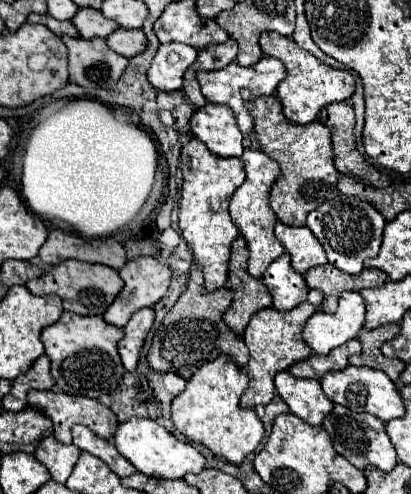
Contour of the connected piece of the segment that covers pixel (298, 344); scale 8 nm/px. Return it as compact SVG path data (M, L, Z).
M306 302L288 312L264 308L250 318L250 322L244 330L244 342L250 350L250 362L246 364L246 374L250 378L250 386L246 388L244 396L240 398L240 406L254 408L258 404L268 404L274 398L274 376L282 370L288 370L294 362L300 362L310 356L312 348L302 340L302 328L314 312L316 312L316 308L308 306L308 302Z

